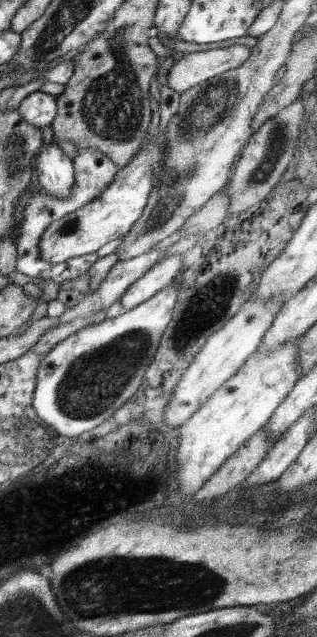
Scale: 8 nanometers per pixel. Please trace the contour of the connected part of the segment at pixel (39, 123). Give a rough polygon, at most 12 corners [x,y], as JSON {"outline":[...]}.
{"outline":[[37,91],[16,108],[38,128],[51,125],[56,96]]}

